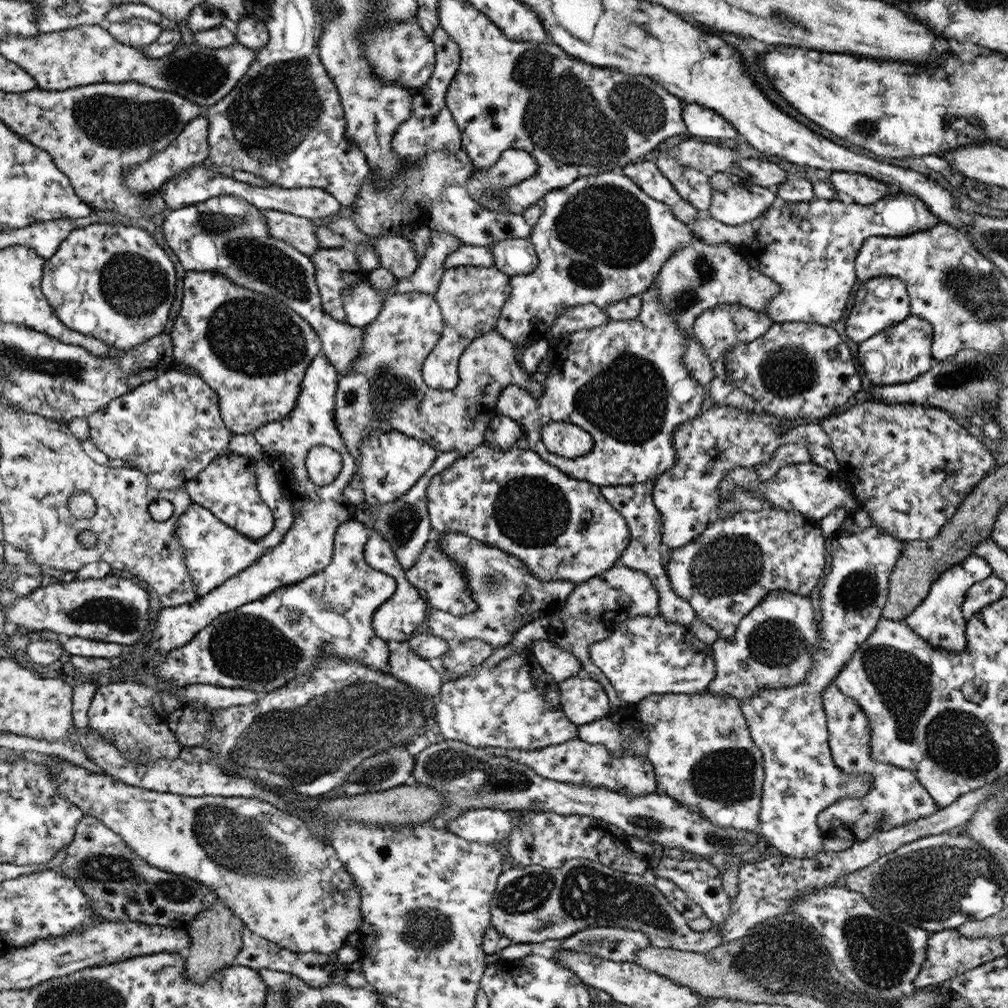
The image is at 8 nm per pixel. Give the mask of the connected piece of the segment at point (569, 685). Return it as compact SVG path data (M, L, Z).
M585 677L563 680L559 693L565 715L578 726L604 718L611 710L604 687Z

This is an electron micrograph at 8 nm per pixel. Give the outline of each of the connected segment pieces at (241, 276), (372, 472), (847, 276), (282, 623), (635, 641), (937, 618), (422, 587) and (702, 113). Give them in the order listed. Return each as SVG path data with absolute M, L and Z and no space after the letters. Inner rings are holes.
M217 196L204 202L192 204L179 209L170 209L162 224L162 234L170 246L170 250L178 256L185 271L216 272L228 278L230 282L244 286L248 290L256 290L274 299L280 300L289 308L293 308L302 318L313 326L324 343L322 356L335 367L340 378L354 373L354 364L365 342L365 330L346 321L338 321L324 309L320 302L320 287L317 285L316 266L308 255L302 254L296 247L282 239L274 238L266 223L262 211L246 199L236 196Z
M396 430L376 431L369 438L361 440L362 462L359 470L365 486L365 502L369 508L393 502L402 497L416 484L416 481L428 470L439 455L432 446L423 441L412 439Z
M891 191L884 198L871 205L858 203L845 204L835 199L815 199L810 202L788 203L780 210L768 209L764 214L762 226L757 229L755 237L747 245L738 245L750 267L770 277L778 284L780 291L766 307L767 315L775 323L814 322L822 326L830 326L838 322L850 302L850 292L856 284L856 273L853 264L860 247L871 236L904 237L916 234L920 230L930 230L940 224L938 217L930 211L930 207L916 195Z
M354 519L342 522L334 537L333 560L322 572L306 577L300 583L281 586L268 597L214 618L189 645L170 652L156 669L156 676L162 678L162 682L180 688L190 684L209 684L268 693L281 689L302 674L312 672L322 654L350 658L354 662L362 662L362 666L368 666L370 670L382 670L382 674L390 672L390 649L386 641L376 636L373 616L376 609L394 594L395 582L394 577L370 566L365 558L368 540L369 530L364 524Z
M638 615L622 621L610 638L590 647L595 665L610 679L616 694L627 703L638 703L650 694L696 694L705 692L716 674L712 646L699 640L688 625L666 621L662 615Z
M968 555L966 560L958 563L948 570L944 571L930 587L928 596L922 600L922 604L914 609L902 620L906 625L910 626L919 638L922 638L932 648L940 648L940 650L948 650L948 652L962 652L967 646L967 620L964 619L962 612L962 603L966 597L966 591L986 578L992 573L992 568L984 558L980 556Z
M440 533L438 537L432 535L424 549L420 551L420 557L416 561L414 567L405 570L406 578L408 582L415 586L423 595L427 598L427 602L430 602L432 608L436 610L444 610L448 614L454 614L454 616L462 616L464 614L472 614L476 610L476 601L472 597L472 589L468 585L468 577L466 577L466 571L462 569L460 563L452 561L442 549L440 549Z
M684 103L682 119L686 123L687 133L700 138L719 138L730 140L738 138L738 131L722 115L714 110L694 103Z

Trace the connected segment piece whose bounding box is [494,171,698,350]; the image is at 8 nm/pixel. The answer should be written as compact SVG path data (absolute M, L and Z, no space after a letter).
M612 171L579 176L564 188L548 191L541 204L542 214L528 236L538 255L538 266L530 274L510 278L510 297L494 326L512 346L518 346L518 350L545 336L564 307L594 303L604 309L631 296L642 295L653 286L666 259L682 245L698 239L686 223L674 216L668 205L650 198L626 175Z

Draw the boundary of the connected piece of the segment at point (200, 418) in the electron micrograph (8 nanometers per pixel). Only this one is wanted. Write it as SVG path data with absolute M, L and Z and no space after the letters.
M173 368L153 382L137 386L130 393L117 397L105 409L90 415L87 421L89 440L108 458L120 458L128 464L128 468L144 472L154 490L170 490L188 484L208 468L214 458L226 451L234 436L221 417L217 392L199 375L186 374Z

